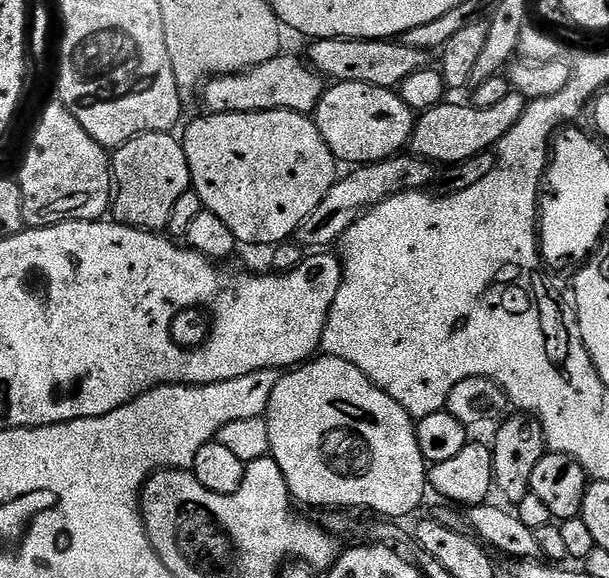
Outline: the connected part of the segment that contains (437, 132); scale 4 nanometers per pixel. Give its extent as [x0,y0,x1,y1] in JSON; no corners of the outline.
[410,90,526,165]

